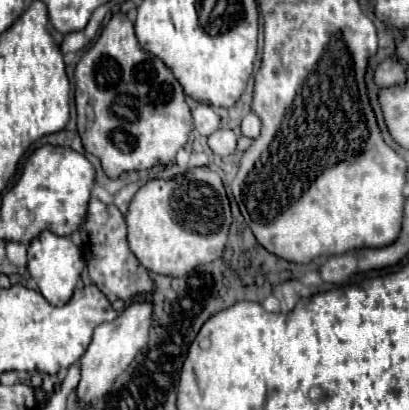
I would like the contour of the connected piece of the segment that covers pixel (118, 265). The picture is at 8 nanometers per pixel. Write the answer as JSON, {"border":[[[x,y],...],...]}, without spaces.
{"border":[[[91,198],[89,202],[89,214],[83,224],[83,232],[87,232],[87,244],[85,252],[91,256],[87,258],[87,268],[89,268],[89,278],[91,282],[111,300],[129,300],[133,296],[141,296],[147,292],[155,290],[155,282],[149,276],[149,270],[141,266],[141,262],[135,258],[135,254],[129,250],[127,244],[127,226],[123,214],[111,204],[103,204],[97,198]]]}

